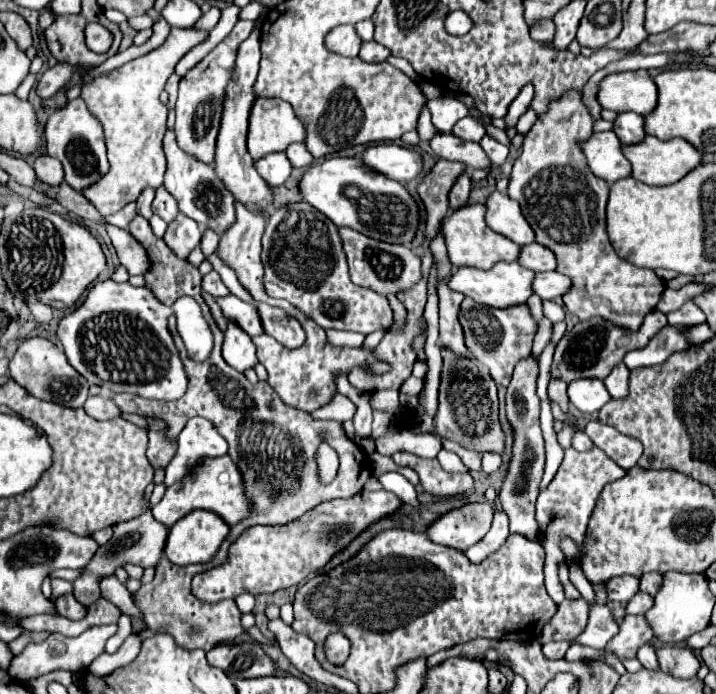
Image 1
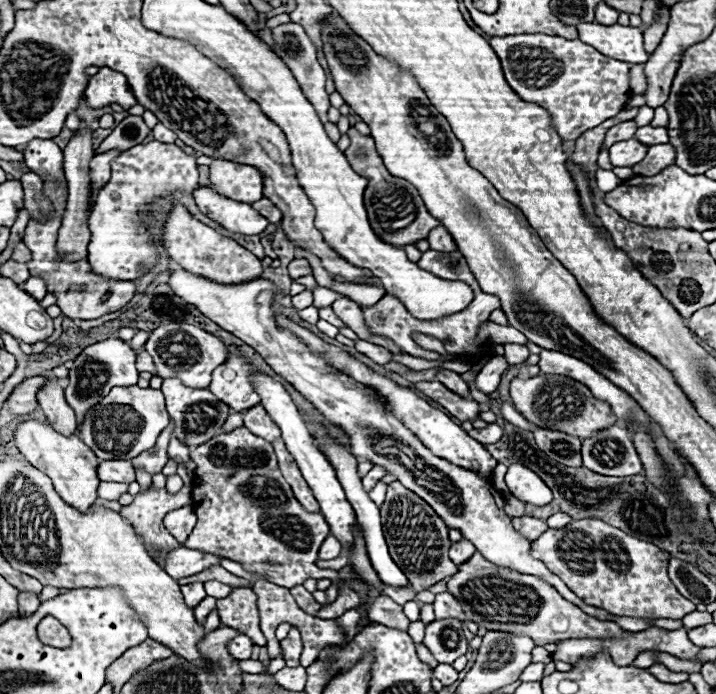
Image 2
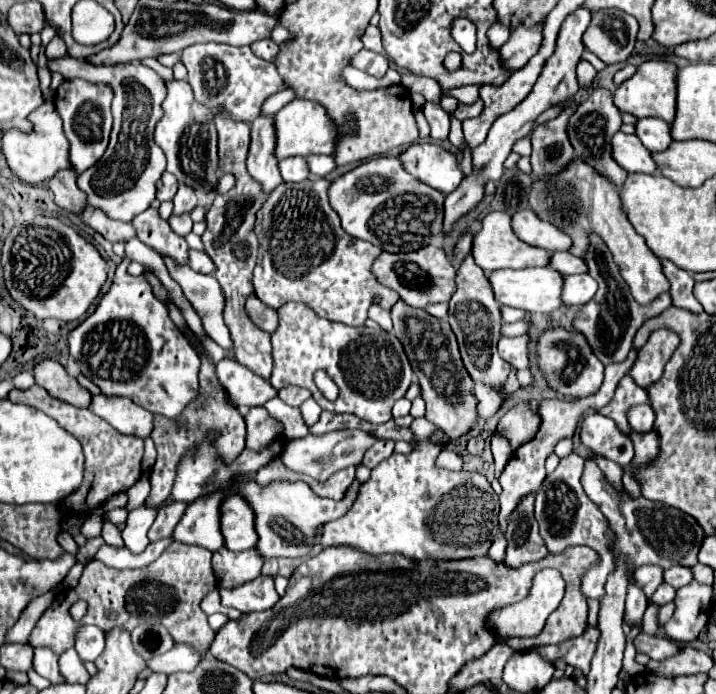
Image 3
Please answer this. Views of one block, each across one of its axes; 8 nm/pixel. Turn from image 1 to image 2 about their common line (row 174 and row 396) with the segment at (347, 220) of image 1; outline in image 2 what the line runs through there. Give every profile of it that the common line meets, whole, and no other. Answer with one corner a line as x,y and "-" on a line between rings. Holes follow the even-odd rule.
178,266
174,268
168,284
176,296
184,298
188,304
194,304
220,328
232,332
234,336
250,344
272,366
276,374
290,382
328,420
328,424
338,426
348,434
350,452
354,456
370,460
376,466
384,466
388,474
394,474
408,490
424,498
436,510
436,514
440,514
448,528
460,530
462,536
470,540
486,560
504,568
512,568
520,574
538,576
550,582
560,594
564,594
566,600
574,602
576,606
584,606
584,602
576,598
560,578
556,578
540,560
530,556
530,540
526,540
512,528
512,522
504,514
500,498
496,498
494,488
488,480
480,478
472,470
460,468
444,458
432,456
432,452
422,446
422,442
412,434
412,430
408,430
390,412
388,400
376,388
364,386
348,374
326,364
320,354
314,354
290,330
280,330
276,322
276,312
272,310
276,296
274,282
258,278
240,286
224,286
190,274

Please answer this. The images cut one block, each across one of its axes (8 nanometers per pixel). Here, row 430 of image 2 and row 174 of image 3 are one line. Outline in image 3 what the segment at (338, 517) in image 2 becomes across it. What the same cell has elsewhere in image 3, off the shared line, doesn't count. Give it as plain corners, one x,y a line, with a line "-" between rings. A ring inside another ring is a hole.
300,158
280,160
280,174
282,174
284,182
302,182
310,174
308,162
306,160
300,160

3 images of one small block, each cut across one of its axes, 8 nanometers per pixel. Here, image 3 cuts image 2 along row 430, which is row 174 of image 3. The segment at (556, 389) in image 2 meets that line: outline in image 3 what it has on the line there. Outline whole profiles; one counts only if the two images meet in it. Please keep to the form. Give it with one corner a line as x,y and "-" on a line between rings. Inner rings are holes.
574,160
564,170
564,174
552,176
550,180
534,182
532,196
528,200
530,200
530,208
540,218
552,220
558,228
564,228
564,232
572,236
574,246
570,248
570,252
576,256
584,256
584,252
588,250
590,232
600,234
606,246
612,250
614,260
620,266
620,272
628,282
632,296
636,298
638,304
648,304
660,294
668,292
668,280
664,278
664,272
660,272
658,256
650,252
646,240
636,234
626,214
622,212
618,188
610,180
604,180
604,176
596,176
592,166

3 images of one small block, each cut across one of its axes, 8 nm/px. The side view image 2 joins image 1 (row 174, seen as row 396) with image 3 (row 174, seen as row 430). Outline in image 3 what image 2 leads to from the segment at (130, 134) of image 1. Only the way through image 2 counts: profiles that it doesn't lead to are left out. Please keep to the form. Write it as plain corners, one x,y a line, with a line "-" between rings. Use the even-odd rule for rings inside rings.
48,58
50,72
58,72
64,78
84,76
86,80
106,82
114,88
112,116
114,128
110,134
110,144
106,154
98,160
96,166
78,174
80,188
88,194
88,204
102,210
112,220
130,222
136,214
150,208
156,198
156,182
166,170
166,156
154,144
152,132
156,120
160,120
160,104
164,100
164,80
140,62
132,64
112,64
112,66
92,66
78,58

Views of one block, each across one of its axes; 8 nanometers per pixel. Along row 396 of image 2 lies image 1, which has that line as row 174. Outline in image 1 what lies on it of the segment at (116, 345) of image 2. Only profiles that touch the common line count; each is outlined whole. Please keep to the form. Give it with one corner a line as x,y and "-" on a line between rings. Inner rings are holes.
82,98
68,100
66,106
54,110
44,126
46,136
46,154
58,158
66,172
66,182
74,190
84,190
86,186
98,182
108,172
108,158
106,158
106,144
102,124
88,112

